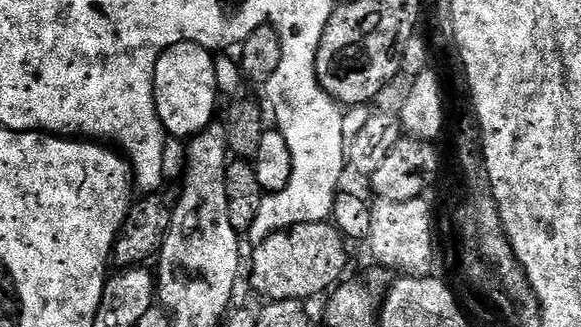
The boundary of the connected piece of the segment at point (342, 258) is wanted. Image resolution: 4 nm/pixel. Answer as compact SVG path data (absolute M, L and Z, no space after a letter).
M331 222L298 224L271 236L263 236L260 241L251 256L251 284L261 295L267 296L263 298L268 301L307 302L310 296L322 297L340 283L339 275L347 268L348 245L343 233Z

